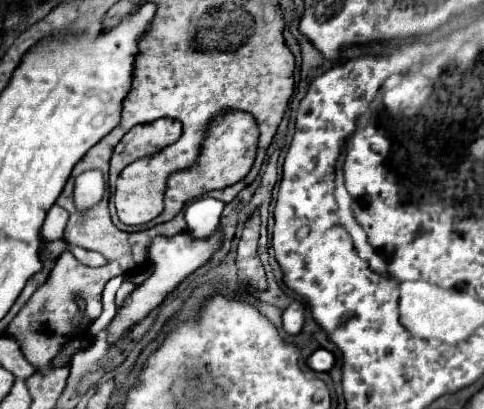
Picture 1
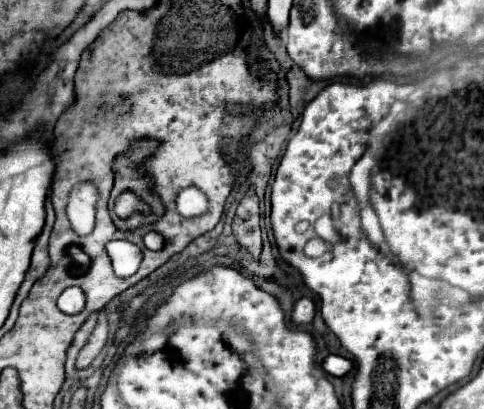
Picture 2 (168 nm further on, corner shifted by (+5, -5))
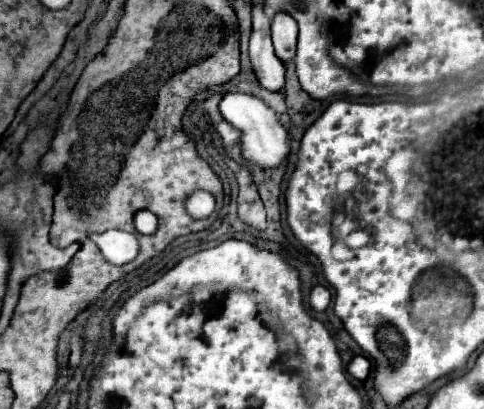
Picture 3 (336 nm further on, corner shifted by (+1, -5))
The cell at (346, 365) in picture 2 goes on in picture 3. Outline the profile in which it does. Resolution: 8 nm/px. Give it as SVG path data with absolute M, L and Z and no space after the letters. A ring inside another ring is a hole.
M356 356L352 358L352 362L348 364L348 374L354 376L356 380L366 380L366 376L370 374L370 362L364 356Z

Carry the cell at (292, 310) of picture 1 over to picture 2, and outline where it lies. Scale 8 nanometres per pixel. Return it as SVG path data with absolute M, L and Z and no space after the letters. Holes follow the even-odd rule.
M304 296L304 298L300 298L300 300L296 302L296 306L294 306L292 322L294 322L294 324L308 324L308 322L312 322L314 312L316 312L314 300L308 298L308 296Z

